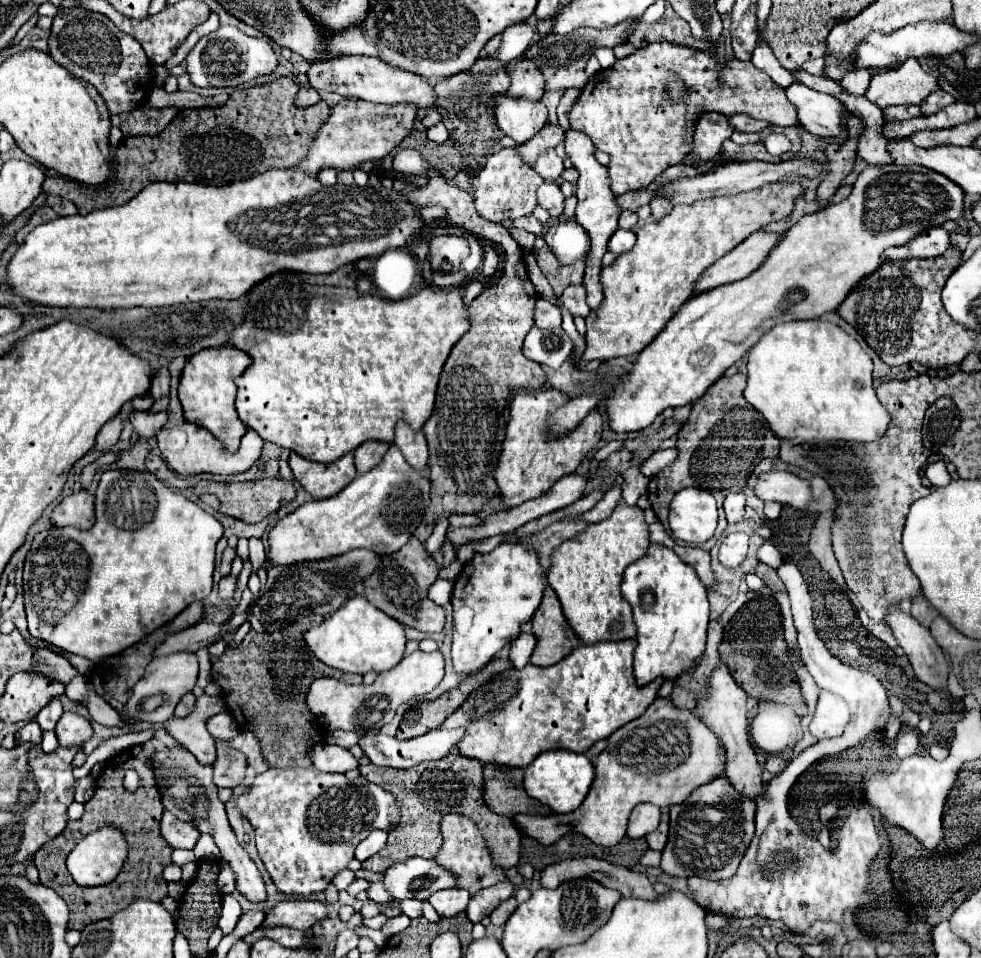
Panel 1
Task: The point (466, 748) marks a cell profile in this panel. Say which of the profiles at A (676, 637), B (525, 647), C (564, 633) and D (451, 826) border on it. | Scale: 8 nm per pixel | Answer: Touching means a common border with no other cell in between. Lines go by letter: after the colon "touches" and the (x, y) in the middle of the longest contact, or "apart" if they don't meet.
A: touches (633, 670)
B: touches (522, 667)
C: touches (558, 661)
D: apart

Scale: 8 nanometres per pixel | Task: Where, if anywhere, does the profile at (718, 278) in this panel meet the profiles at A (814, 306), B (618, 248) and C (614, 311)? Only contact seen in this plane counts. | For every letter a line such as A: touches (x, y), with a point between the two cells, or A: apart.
A: touches (745, 276)
B: apart
C: touches (720, 258)

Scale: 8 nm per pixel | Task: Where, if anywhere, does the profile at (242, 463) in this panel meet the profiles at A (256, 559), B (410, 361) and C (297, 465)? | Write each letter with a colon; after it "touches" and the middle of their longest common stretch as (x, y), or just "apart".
A: apart
B: touches (257, 433)
C: apart

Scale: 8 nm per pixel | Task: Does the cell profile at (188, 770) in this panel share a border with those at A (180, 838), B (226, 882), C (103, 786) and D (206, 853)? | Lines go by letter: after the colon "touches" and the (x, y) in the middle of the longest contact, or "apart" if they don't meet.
A: touches (183, 820)
B: touches (232, 870)
C: touches (156, 776)
D: touches (214, 842)

